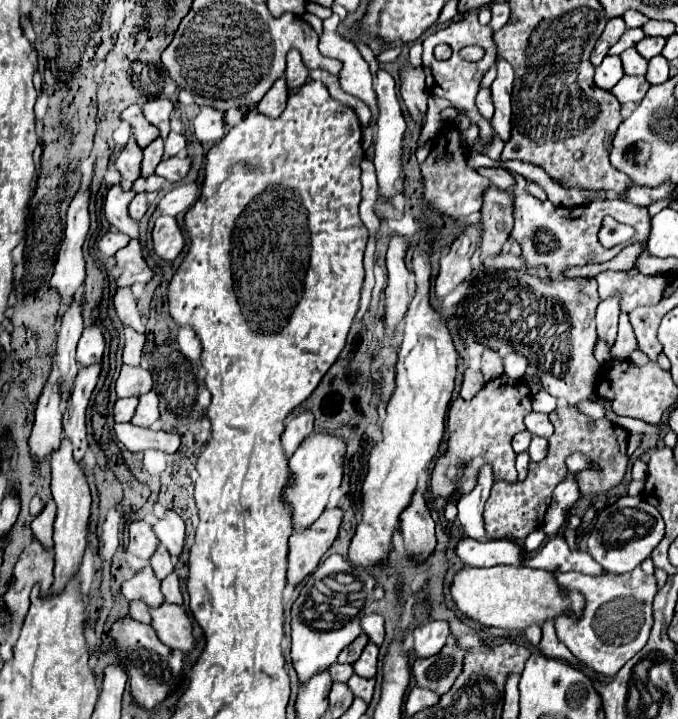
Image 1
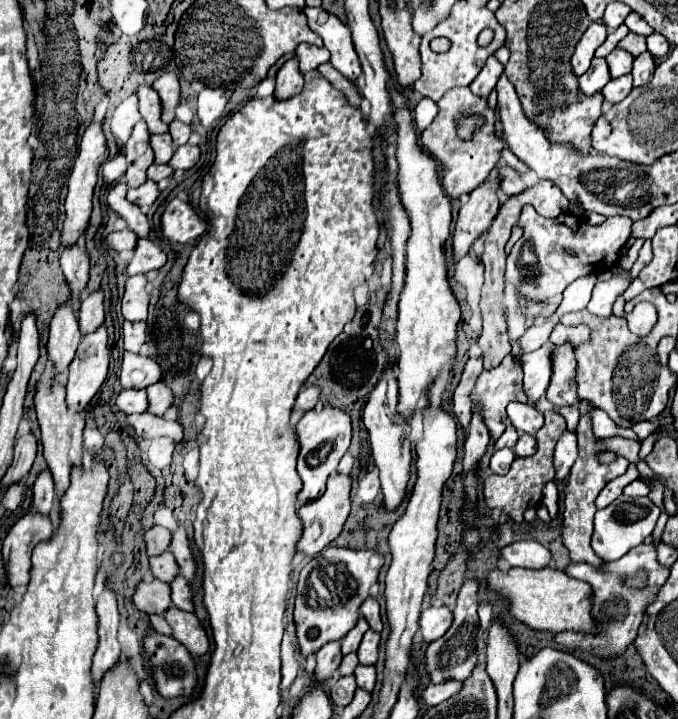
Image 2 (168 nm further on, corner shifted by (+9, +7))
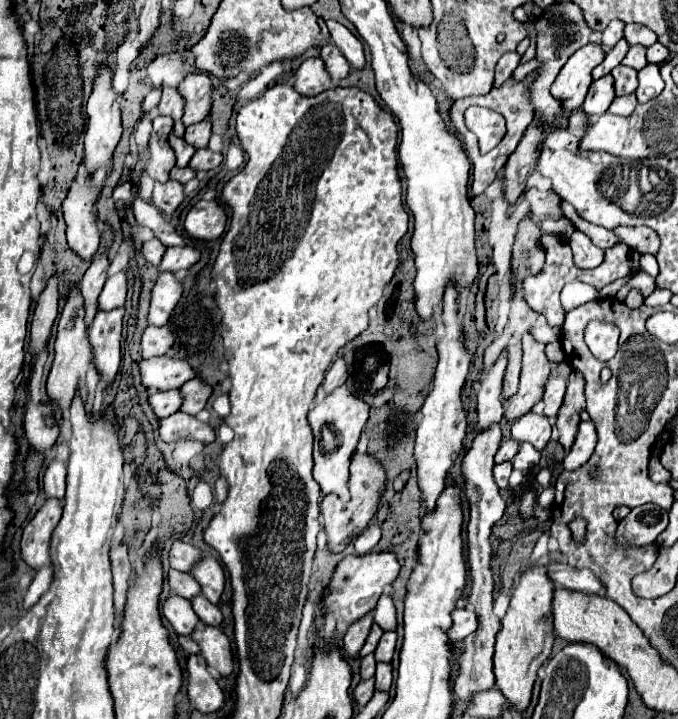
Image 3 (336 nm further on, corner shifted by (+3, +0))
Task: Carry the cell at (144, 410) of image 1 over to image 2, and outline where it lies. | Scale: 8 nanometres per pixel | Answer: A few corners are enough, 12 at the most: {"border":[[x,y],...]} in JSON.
{"border":[[164,383],[146,387],[148,413],[162,415],[172,405]]}

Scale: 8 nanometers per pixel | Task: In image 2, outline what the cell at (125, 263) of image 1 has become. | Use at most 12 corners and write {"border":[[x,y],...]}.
{"border":[[138,239],[126,275],[156,271],[166,253],[150,239]]}

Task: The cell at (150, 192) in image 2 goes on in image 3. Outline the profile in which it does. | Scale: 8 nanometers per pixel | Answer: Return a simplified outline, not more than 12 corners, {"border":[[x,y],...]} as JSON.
{"border":[[176,180],[154,184],[154,206],[172,214],[184,200]]}

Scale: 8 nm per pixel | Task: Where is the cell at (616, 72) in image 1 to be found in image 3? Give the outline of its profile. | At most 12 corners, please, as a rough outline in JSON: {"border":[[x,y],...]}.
{"border":[[608,74],[590,86],[582,108],[600,116],[614,100]]}

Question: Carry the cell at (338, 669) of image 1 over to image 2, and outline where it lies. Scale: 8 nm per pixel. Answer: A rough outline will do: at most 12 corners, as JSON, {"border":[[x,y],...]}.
{"border":[[356,653],[344,655],[340,675],[352,675],[358,665]]}

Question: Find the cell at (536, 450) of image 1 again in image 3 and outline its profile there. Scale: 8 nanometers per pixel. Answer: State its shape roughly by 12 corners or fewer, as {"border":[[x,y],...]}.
{"border":[[520,444],[512,460],[516,470],[528,472],[540,464],[532,444]]}

